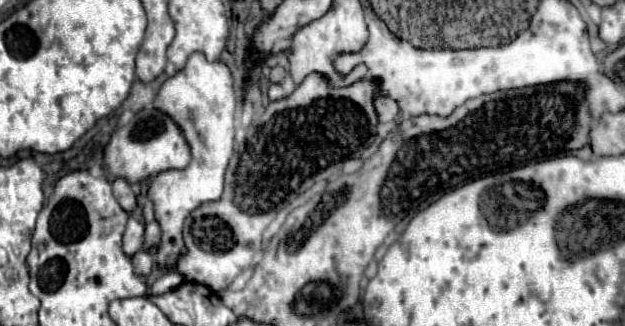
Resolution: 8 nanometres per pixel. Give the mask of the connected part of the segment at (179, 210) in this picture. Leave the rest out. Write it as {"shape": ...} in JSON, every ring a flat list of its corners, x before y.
{"shape":[[193,53,187,59,187,65,161,85,155,97,155,107,173,117,187,135,193,135,193,141,189,141,193,153,191,163,179,171,161,171,149,183,149,199,153,201,155,219,161,227,161,241,153,257,157,267,175,269,177,259,187,251,183,241,185,219,201,203,215,201,223,193,223,175,233,155,233,115,237,107,231,71,221,61,211,63,201,53]]}

